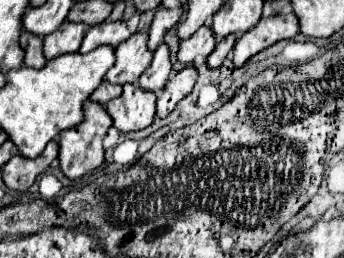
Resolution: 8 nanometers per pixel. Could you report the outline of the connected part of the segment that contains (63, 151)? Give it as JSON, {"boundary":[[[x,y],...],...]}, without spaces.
{"boundary":[[[86,100],[84,102],[84,120],[76,128],[70,128],[68,132],[60,132],[60,136],[58,136],[60,168],[68,178],[76,180],[76,178],[84,176],[86,172],[96,170],[98,166],[104,164],[104,146],[102,146],[102,142],[104,142],[104,136],[106,136],[110,126],[112,126],[112,118],[110,118],[108,110],[98,102]]]}

